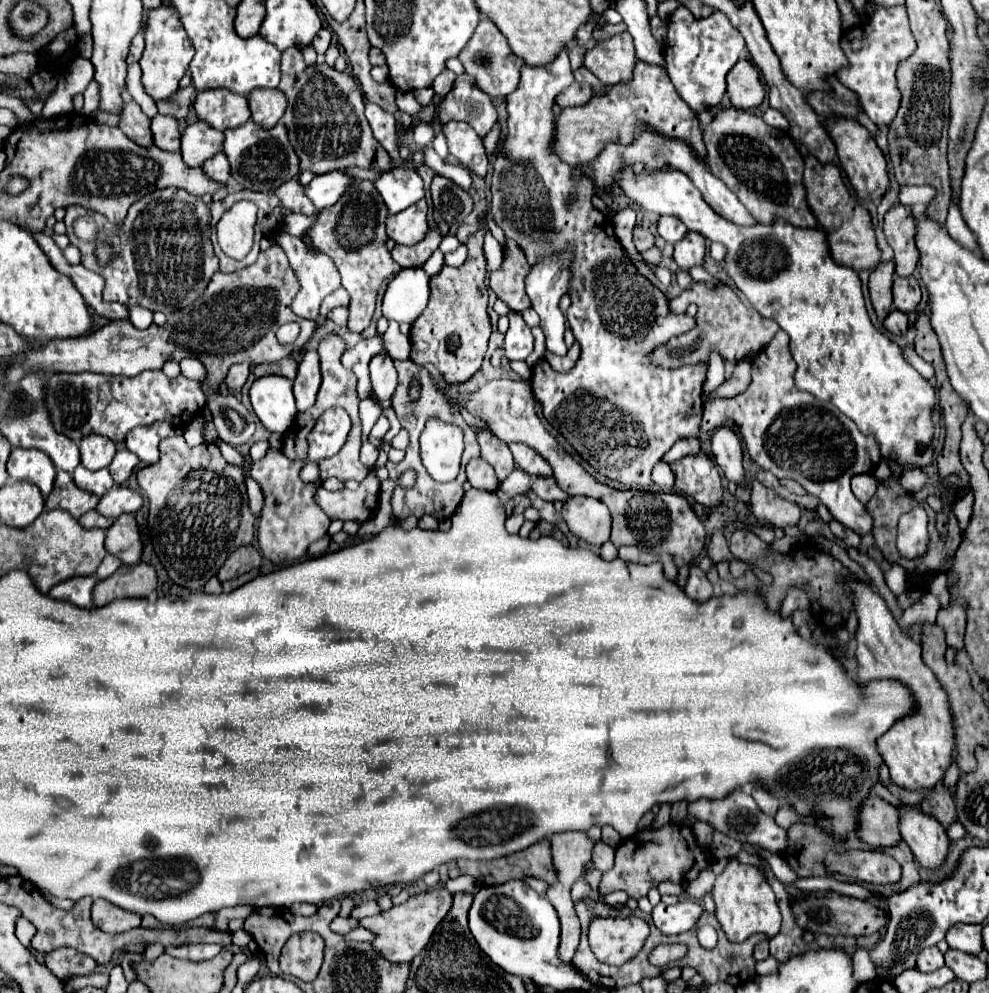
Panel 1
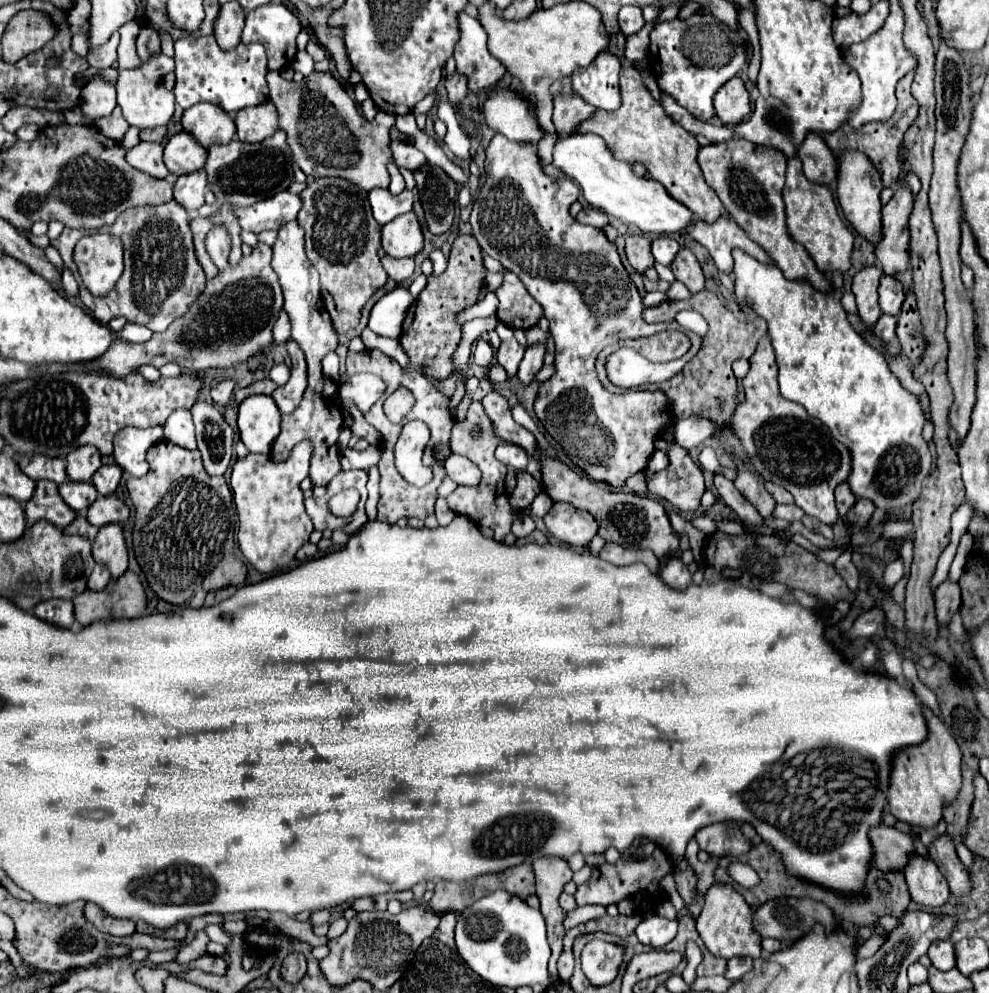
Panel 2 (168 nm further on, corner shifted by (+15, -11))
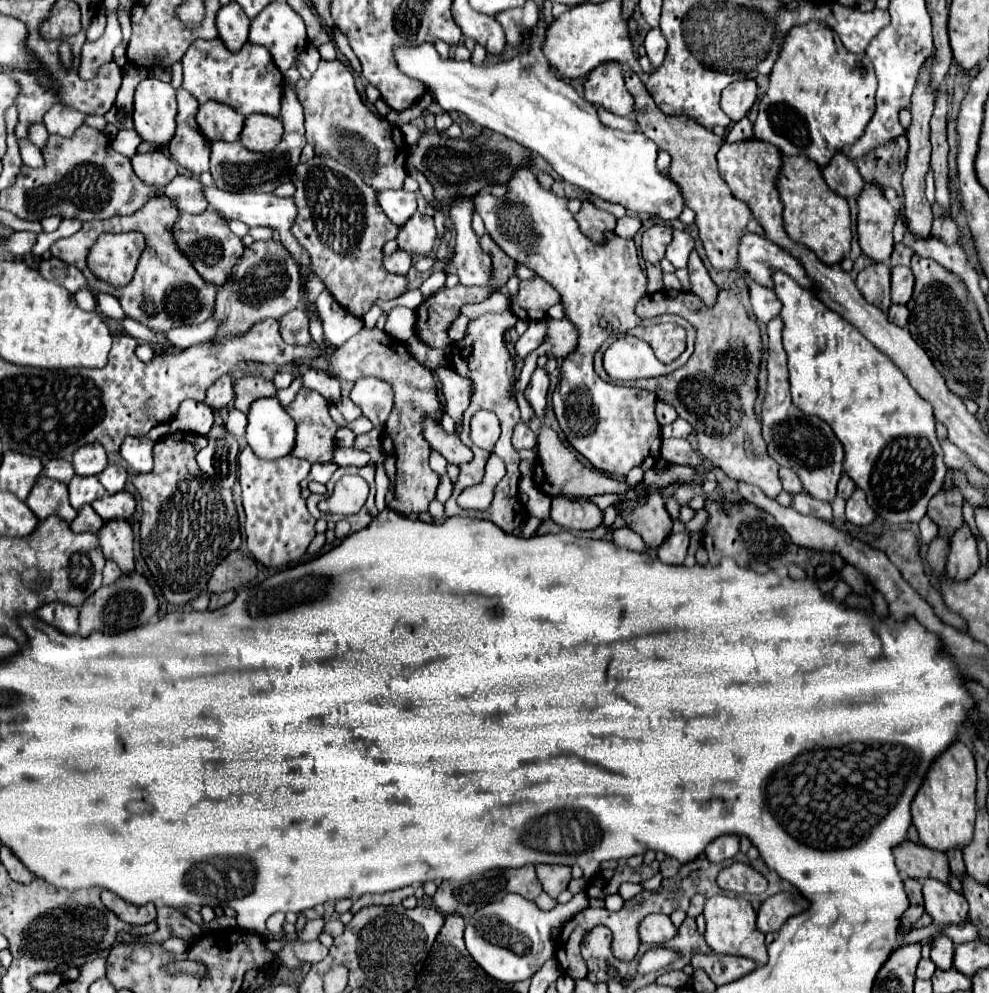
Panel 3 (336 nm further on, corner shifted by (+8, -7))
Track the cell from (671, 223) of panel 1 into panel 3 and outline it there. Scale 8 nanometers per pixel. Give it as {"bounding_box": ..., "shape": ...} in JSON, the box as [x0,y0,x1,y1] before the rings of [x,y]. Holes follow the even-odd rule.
{"bounding_box":[666,231,694,267],"shape":[[[674,231],[672,243],[666,249],[666,259],[674,267],[686,267],[686,261],[692,249],[694,249],[694,239],[686,231]]]}

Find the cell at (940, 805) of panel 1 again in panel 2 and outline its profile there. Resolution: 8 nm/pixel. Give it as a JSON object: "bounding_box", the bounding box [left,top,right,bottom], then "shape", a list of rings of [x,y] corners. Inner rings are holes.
{"bounding_box":[929,835,971,897],"shape":[[[949,835],[937,837],[937,841],[929,847],[931,859],[937,863],[939,871],[945,875],[949,889],[955,897],[963,897],[971,891],[971,883],[969,883],[969,871],[965,869],[965,865],[959,861],[955,845],[951,841]]]}

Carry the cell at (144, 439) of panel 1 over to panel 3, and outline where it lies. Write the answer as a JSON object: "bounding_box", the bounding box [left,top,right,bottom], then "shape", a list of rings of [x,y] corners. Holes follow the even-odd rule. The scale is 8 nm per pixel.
{"bounding_box":[120,423,170,473],"shape":[[[160,423],[146,435],[126,437],[120,447],[120,455],[124,457],[124,461],[130,465],[134,473],[150,473],[152,471],[152,447],[160,437],[168,433],[170,433],[168,423]]]}

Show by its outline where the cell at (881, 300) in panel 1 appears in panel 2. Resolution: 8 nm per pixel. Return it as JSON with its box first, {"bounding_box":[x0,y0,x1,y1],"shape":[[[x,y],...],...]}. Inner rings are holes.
{"bounding_box":[851,265,881,327],"shape":[[[871,265],[871,267],[863,267],[853,277],[853,285],[851,285],[857,299],[857,313],[869,327],[877,323],[877,319],[881,317],[881,309],[877,303],[879,279],[881,279],[881,269],[877,265]]]}

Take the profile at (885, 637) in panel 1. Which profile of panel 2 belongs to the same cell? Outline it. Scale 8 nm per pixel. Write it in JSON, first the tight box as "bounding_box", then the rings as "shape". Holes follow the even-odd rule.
{"bounding_box":[889,709,961,827],"shape":[[[925,709],[929,737],[925,743],[903,749],[893,761],[889,811],[909,827],[937,827],[943,819],[943,809],[959,797],[961,789],[961,751],[947,727],[929,709]]]}

